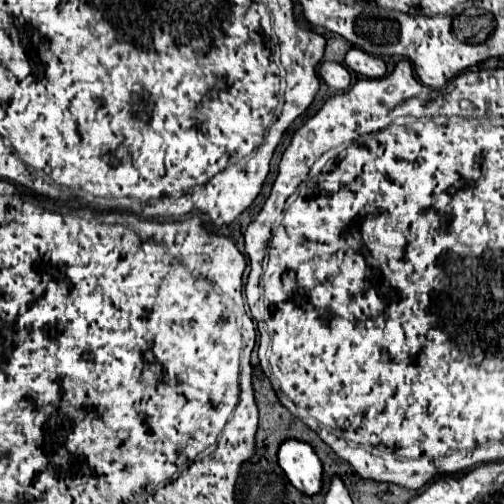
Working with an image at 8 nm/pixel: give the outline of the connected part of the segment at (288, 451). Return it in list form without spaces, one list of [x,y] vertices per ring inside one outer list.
[[[286,439],[278,449],[278,465],[290,483],[306,495],[316,495],[322,485],[322,465],[306,441]]]

